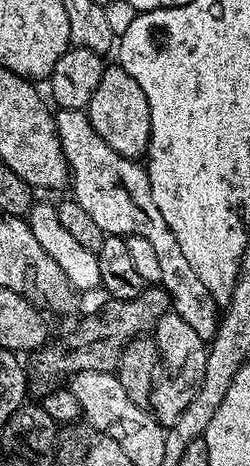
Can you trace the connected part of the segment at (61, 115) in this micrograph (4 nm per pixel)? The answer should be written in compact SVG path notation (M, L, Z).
M62 108L55 113L55 118L56 133L60 139L62 150L66 154L70 173L71 199L76 200L78 206L82 206L82 210L86 210L86 214L90 214L90 218L94 218L94 222L107 235L125 238L141 236L150 241L150 246L154 246L154 250L158 254L158 263L162 270L159 287L168 291L171 311L176 312L178 318L182 318L182 322L187 322L198 333L198 338L202 338L205 342L211 341L212 337L216 335L218 323L216 299L212 297L210 290L206 290L206 286L202 286L202 278L198 278L198 274L194 274L194 269L190 267L190 261L186 259L186 254L182 254L182 246L178 246L178 238L174 238L170 226L166 224L166 218L162 218L162 210L158 210L158 206L150 194L150 182L145 165L137 162L133 157L119 156L98 135L94 126L90 126L87 111L79 108Z

